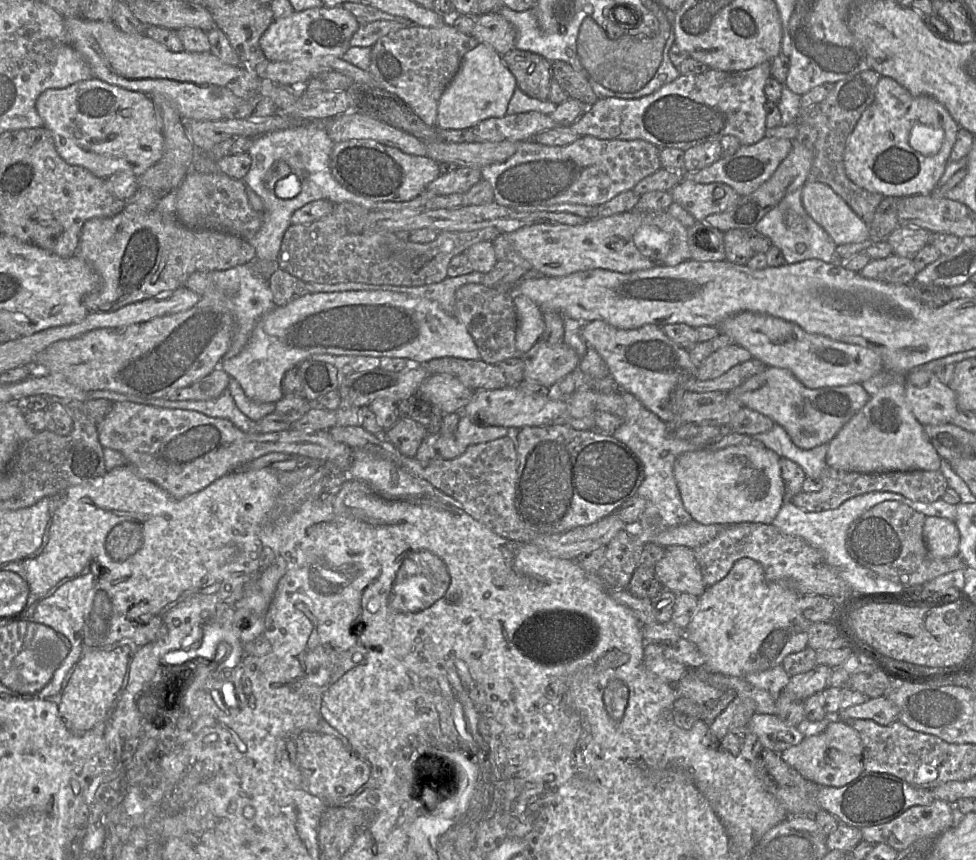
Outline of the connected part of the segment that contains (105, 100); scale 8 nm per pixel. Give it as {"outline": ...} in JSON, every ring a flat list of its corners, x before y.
{"outline":[[91,78,66,88,45,90,36,101,36,110,52,133,58,154,98,178,121,171,139,176,163,157,164,136,158,110,145,93]]}

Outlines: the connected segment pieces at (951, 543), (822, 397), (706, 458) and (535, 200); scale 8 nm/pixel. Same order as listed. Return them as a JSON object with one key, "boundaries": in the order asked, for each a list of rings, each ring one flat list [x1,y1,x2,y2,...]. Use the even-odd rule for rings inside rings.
{"boundaries":[[[926,516,923,535,929,553,938,559,959,554,960,533,955,522,937,516]],[[773,366,748,378,728,393,743,407,755,410,782,426,792,442,803,450,829,443,871,397,859,383,809,389,788,369]],[[736,445,720,450,700,448,681,454,674,463,673,471,685,509,693,520,701,524,772,524,784,503,780,457,765,446]],[[580,136,565,146,546,146,534,140,520,141,516,152,505,162,481,168,482,179,492,186,494,201,506,207,550,206,573,203,600,206,618,194,632,190,638,182,655,173,662,166,660,149,644,140,603,140,592,136]]]}

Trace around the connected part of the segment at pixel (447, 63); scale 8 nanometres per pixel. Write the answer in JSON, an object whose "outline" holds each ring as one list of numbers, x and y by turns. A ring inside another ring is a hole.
{"outline":[[452,25,404,27,379,38,371,47,371,62,368,71,378,81,379,87,399,96,427,125,437,127,439,100,458,72,464,55,478,44,475,37,458,31]]}

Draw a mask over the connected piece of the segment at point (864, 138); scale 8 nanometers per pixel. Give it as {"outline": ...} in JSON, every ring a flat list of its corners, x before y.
{"outline":[[881,76,873,103,850,134,844,151,847,177,884,197,930,194,950,161,960,129,944,105,929,96,912,96,894,79]]}

